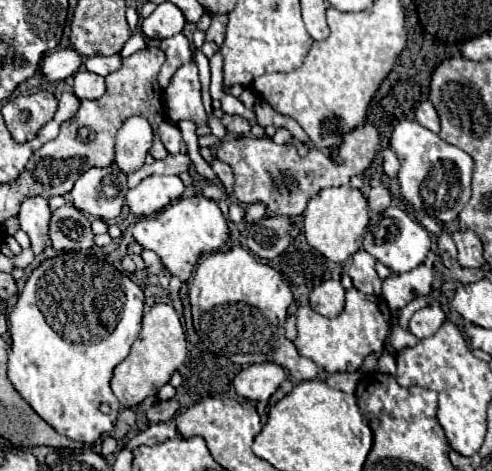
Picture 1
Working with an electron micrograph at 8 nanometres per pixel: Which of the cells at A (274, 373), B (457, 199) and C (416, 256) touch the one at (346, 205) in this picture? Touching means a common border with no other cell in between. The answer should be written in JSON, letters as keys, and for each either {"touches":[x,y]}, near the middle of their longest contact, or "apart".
{"A":"apart","B":"apart","C":{"touches":[366,229]}}

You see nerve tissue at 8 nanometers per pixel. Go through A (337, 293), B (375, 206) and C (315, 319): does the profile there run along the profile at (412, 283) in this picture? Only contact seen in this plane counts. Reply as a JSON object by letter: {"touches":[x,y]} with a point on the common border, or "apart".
{"A":"apart","B":"apart","C":{"touches":[385,302]}}

